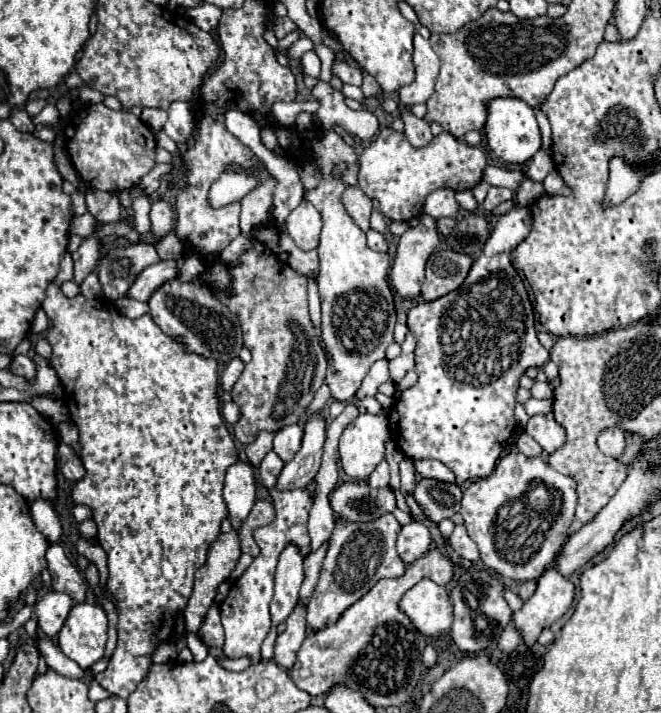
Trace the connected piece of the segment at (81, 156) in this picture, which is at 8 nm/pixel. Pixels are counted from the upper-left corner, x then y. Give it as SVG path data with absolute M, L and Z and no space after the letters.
M91 104L77 110L71 124L65 128L69 140L69 156L83 182L95 190L119 192L125 188L139 186L141 178L155 166L155 136L141 118L131 110L111 110L105 104Z

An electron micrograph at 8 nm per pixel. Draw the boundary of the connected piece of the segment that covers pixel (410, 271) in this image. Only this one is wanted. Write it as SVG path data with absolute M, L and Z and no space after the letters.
M429 214L419 216L419 224L409 228L397 248L395 262L391 266L391 286L401 298L415 298L421 292L421 282L425 280L425 264L431 252L439 244L439 232L435 228L435 218Z

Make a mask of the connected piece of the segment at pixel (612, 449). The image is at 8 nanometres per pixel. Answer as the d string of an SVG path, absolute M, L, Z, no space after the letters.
M607 428L599 434L597 444L603 454L607 454L611 458L621 458L621 454L625 450L625 432L621 428Z

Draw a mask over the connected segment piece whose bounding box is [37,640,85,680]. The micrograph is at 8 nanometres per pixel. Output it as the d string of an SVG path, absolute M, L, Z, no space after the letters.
M37 640L37 646L39 646L41 654L45 656L47 666L53 668L57 674L61 674L65 678L75 678L75 680L85 676L85 670L77 662L69 660L59 648L53 648L53 644L45 644L45 640Z

